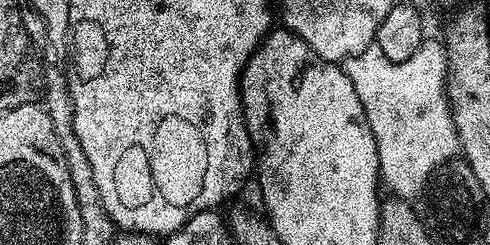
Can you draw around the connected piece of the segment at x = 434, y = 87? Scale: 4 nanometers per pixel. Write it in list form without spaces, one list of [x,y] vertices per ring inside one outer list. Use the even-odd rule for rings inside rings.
[[[432,37],[425,38],[424,43],[410,57],[410,61],[395,63],[382,53],[375,45],[367,47],[362,54],[353,59],[346,59],[342,64],[344,72],[354,81],[354,89],[358,92],[358,101],[362,101],[362,109],[366,113],[366,121],[374,133],[378,145],[378,161],[380,162],[380,178],[383,186],[388,187],[393,196],[407,201],[416,201],[420,194],[425,194],[430,180],[446,163],[457,158],[460,151],[460,138],[456,125],[452,120],[452,106],[448,103],[448,52],[445,44]]]

